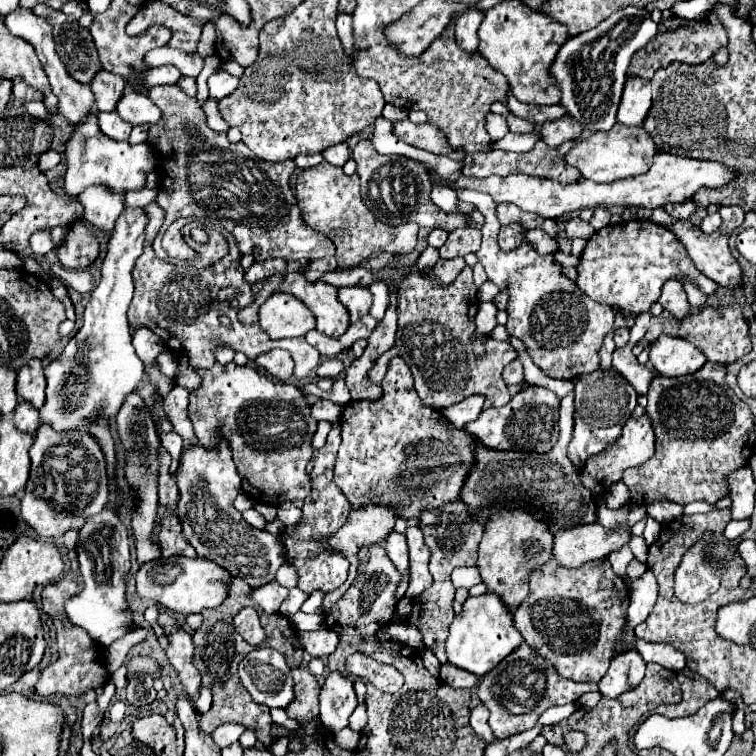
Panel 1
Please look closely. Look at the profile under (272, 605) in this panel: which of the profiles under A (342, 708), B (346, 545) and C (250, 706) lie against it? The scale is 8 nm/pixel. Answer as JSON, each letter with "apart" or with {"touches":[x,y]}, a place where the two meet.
{"A":"apart","B":"apart","C":{"touches":[250,597]}}

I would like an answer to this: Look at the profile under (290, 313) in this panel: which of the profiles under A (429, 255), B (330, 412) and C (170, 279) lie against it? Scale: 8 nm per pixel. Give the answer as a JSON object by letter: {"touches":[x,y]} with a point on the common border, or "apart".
{"A":"apart","B":"apart","C":{"touches":[276,339]}}

